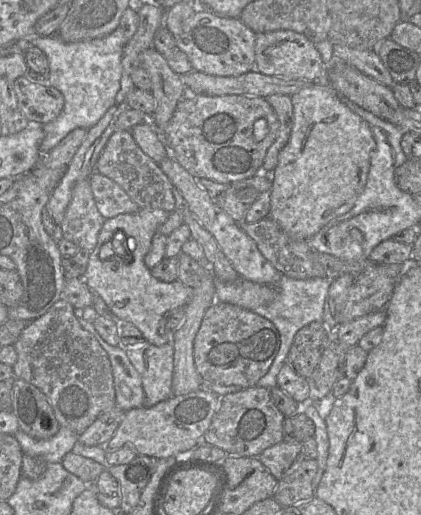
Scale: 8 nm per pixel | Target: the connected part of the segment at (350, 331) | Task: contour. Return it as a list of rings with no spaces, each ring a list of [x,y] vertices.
[[[385,309],[372,312],[351,322],[340,324],[333,333],[332,338],[347,347],[353,347],[370,330],[383,326],[386,318]]]

